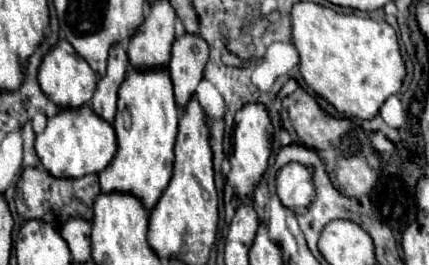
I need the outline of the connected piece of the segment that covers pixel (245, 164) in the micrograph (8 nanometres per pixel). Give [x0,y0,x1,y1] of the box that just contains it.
[227,103,273,199]

